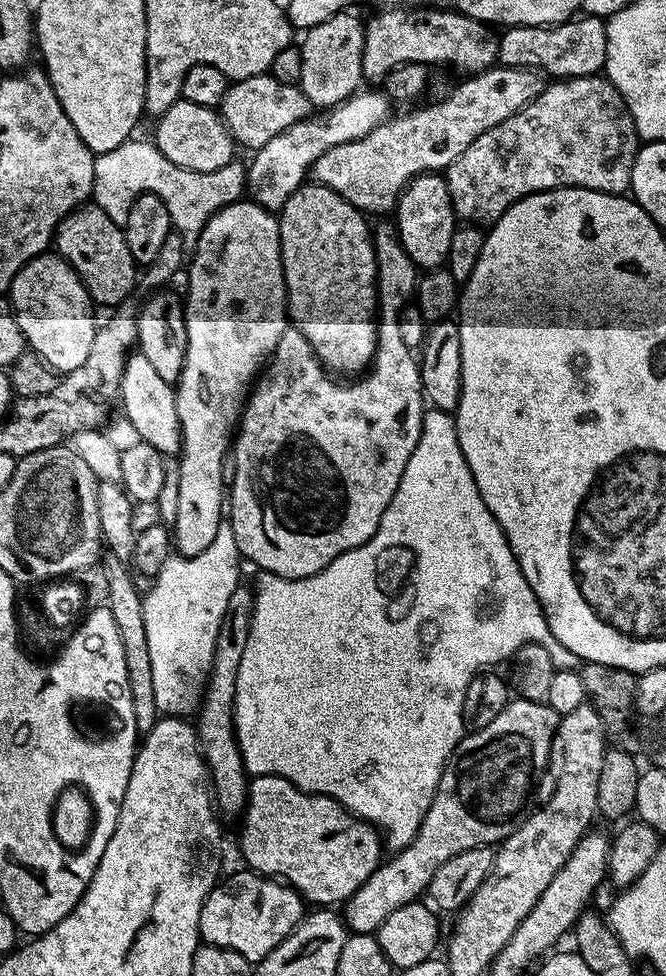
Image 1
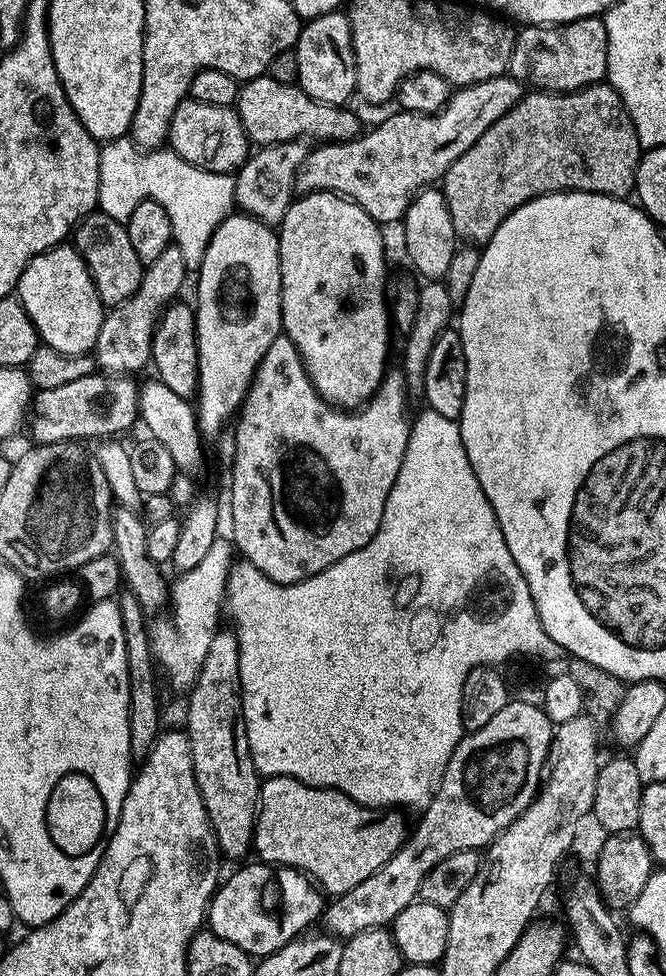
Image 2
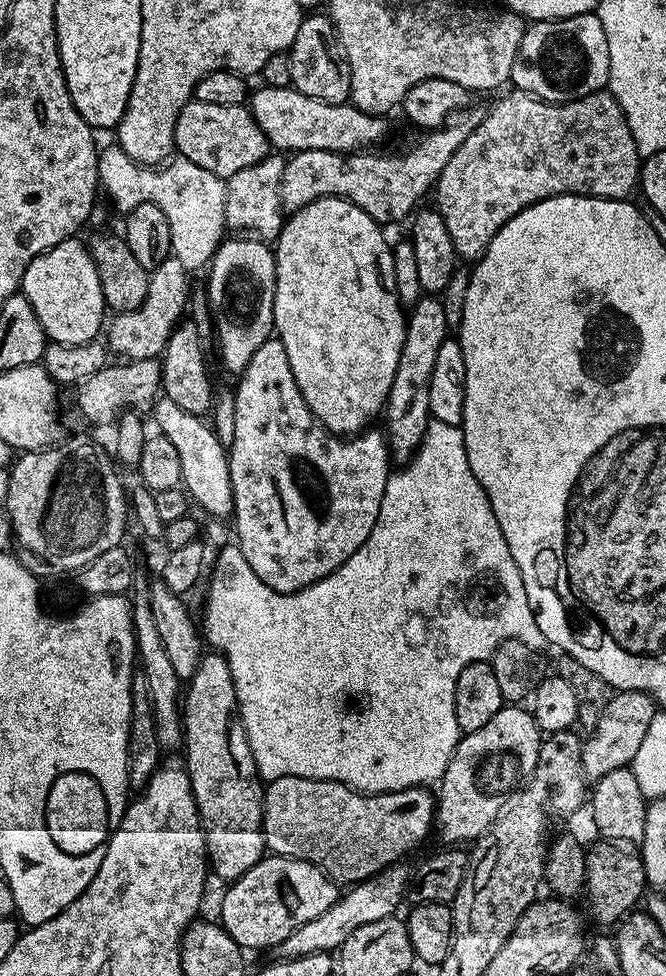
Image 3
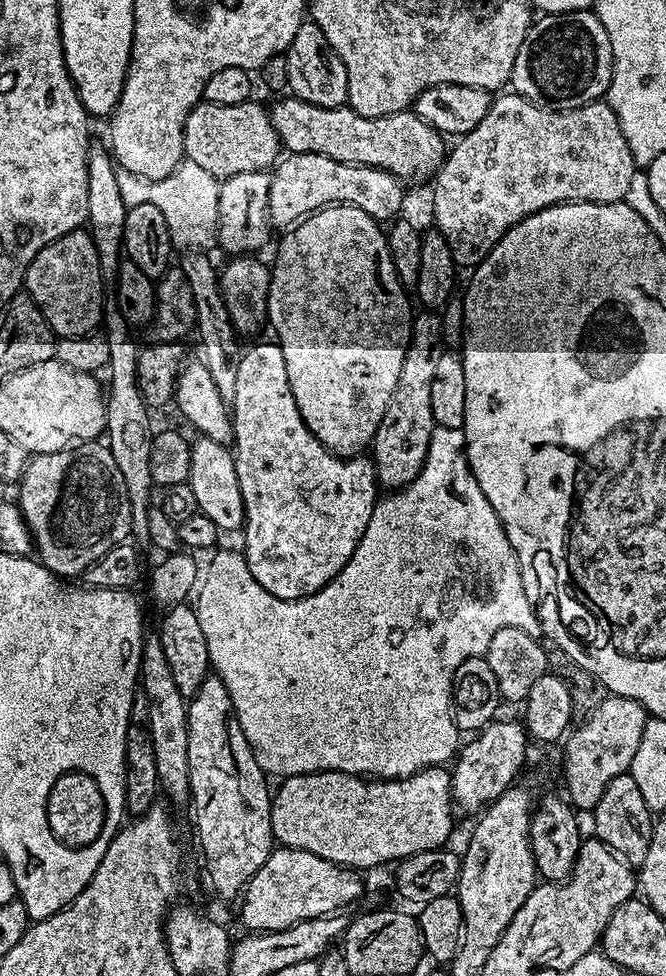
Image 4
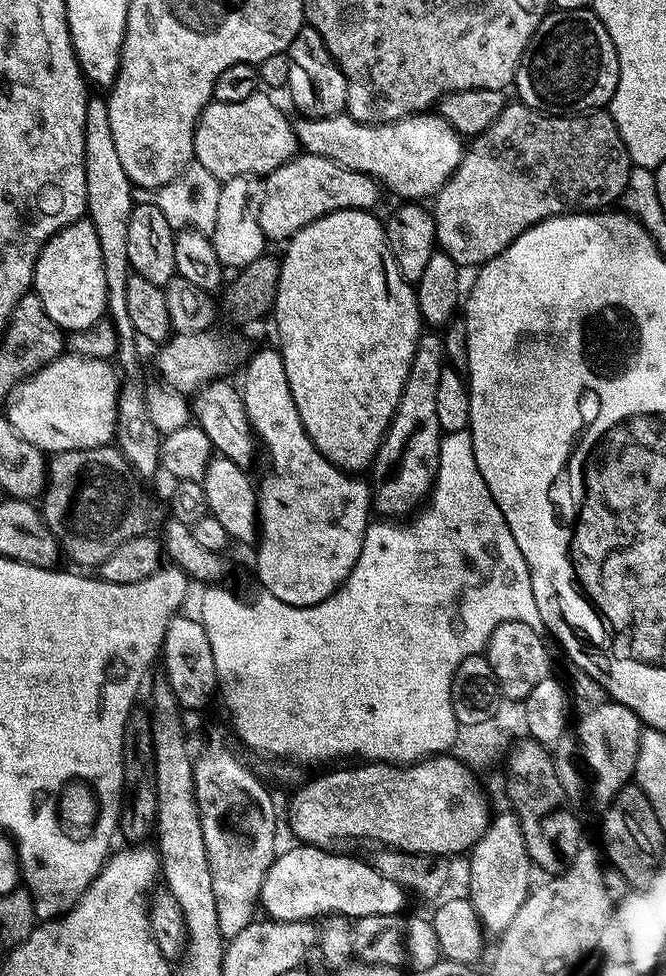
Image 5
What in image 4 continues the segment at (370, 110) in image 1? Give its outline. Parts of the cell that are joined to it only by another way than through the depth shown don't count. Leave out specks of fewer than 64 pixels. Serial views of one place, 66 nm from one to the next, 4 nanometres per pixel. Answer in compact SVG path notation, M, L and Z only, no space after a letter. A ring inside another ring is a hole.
M267 171L234 174L220 180L216 244L224 247L229 252L229 257L259 253L259 248L266 247L268 239L274 235L274 229L268 219L271 181L272 177Z

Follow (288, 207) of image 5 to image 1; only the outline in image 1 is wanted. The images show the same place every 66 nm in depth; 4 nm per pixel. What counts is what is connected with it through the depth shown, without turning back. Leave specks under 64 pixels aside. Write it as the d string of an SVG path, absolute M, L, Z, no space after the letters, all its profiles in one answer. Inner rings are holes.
M493 66L484 72L469 75L445 100L400 116L397 120L389 118L361 140L342 142L326 150L326 154L312 164L311 179L324 188L334 190L365 214L391 213L404 187L415 176L446 170L462 154L462 150L478 138L478 134L486 134L490 126L506 122L510 114L518 114L518 110L542 94L544 87L545 77L530 68Z

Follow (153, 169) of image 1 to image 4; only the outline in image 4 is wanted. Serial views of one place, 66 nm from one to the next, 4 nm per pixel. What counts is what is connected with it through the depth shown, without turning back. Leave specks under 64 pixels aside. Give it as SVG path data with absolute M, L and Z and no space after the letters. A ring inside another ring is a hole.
M185 159L169 176L161 180L143 180L138 174L130 174L130 170L120 168L118 191L122 193L122 202L129 206L158 206L158 210L162 210L162 218L166 218L170 238L177 249L208 250L216 244L220 180L207 170L202 170L202 166Z

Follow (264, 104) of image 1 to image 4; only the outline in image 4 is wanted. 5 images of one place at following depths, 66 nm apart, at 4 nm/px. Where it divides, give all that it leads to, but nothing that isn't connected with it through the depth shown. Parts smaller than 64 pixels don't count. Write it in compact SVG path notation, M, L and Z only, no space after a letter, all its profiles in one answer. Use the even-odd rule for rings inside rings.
M291 94L280 99L284 98L285 100L278 101L276 105L271 105L270 115L281 145L289 153L326 154L326 158L334 158L334 162L374 166L386 170L401 182L424 180L427 176L428 179L435 177L436 171L444 162L446 155L445 137L438 130L434 130L434 126L426 126L426 122L422 122L422 118L418 118L415 111L395 112L394 114L386 114L382 118L366 118L347 106L323 108L322 106L314 106L305 100L298 100Z

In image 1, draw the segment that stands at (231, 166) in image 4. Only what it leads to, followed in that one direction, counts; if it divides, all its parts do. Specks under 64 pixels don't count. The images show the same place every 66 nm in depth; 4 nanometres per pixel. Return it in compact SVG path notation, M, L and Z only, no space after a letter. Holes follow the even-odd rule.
M175 100L155 121L156 136L154 143L174 166L195 172L217 172L222 170L234 158L234 141L229 134L227 126L220 118L216 108L194 106L194 102Z

